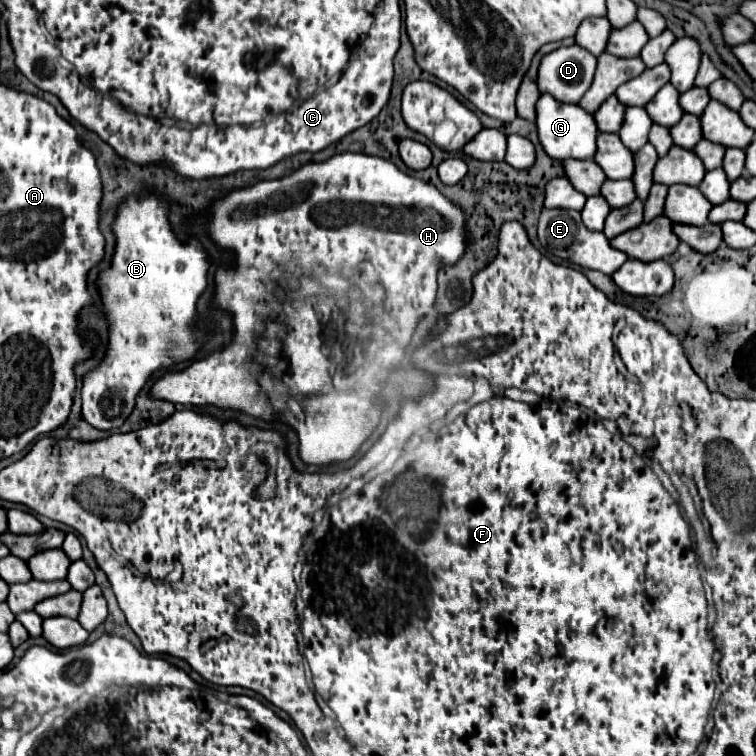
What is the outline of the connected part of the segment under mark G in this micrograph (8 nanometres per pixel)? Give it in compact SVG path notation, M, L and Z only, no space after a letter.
M541 95L537 101L537 131L539 141L545 147L547 155L565 161L565 159L591 159L597 151L597 123L591 113L581 109L579 105L565 105L553 99L553 95Z

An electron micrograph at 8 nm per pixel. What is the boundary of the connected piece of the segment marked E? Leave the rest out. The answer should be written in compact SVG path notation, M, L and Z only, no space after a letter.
M543 209L539 217L539 241L549 253L579 267L597 269L605 275L613 275L617 267L621 267L629 259L623 251L613 249L609 245L609 239L601 231L589 231L581 221L581 213L571 209Z

